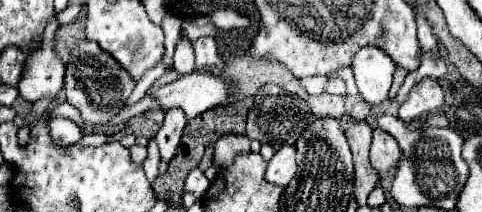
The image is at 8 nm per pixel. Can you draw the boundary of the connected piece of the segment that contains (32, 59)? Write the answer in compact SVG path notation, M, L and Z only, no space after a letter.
M53 16L47 22L45 34L43 34L43 48L33 52L27 58L25 74L23 74L23 78L19 80L19 86L17 86L21 98L27 100L27 102L37 102L43 96L57 98L59 90L63 88L65 64L61 62L61 58L51 48L51 42L53 42L57 28L59 28L59 22Z

